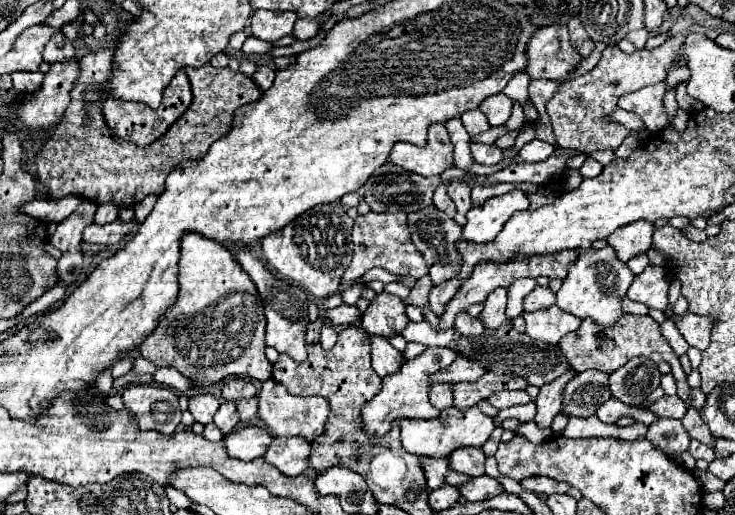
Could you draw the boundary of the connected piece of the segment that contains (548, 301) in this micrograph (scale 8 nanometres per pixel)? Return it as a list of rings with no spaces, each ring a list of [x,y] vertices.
[[[536,286],[524,300],[524,310],[526,312],[536,312],[552,306],[556,302],[556,294],[548,286]]]

